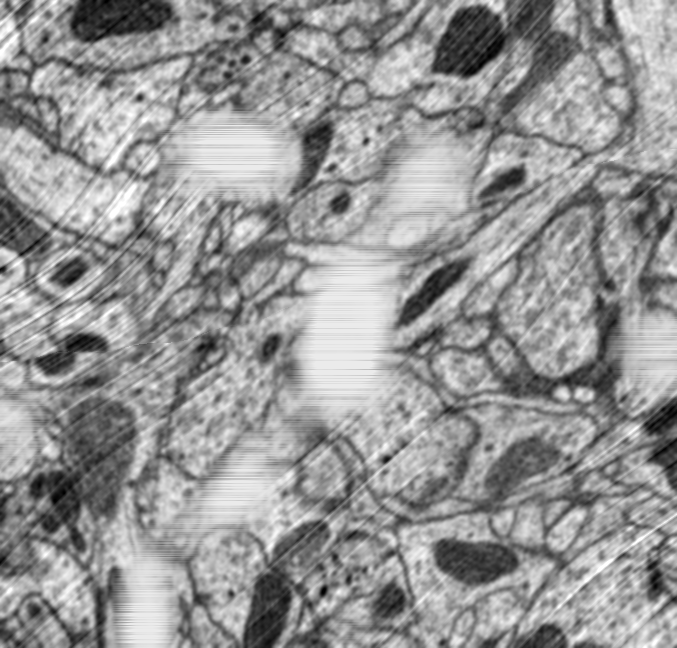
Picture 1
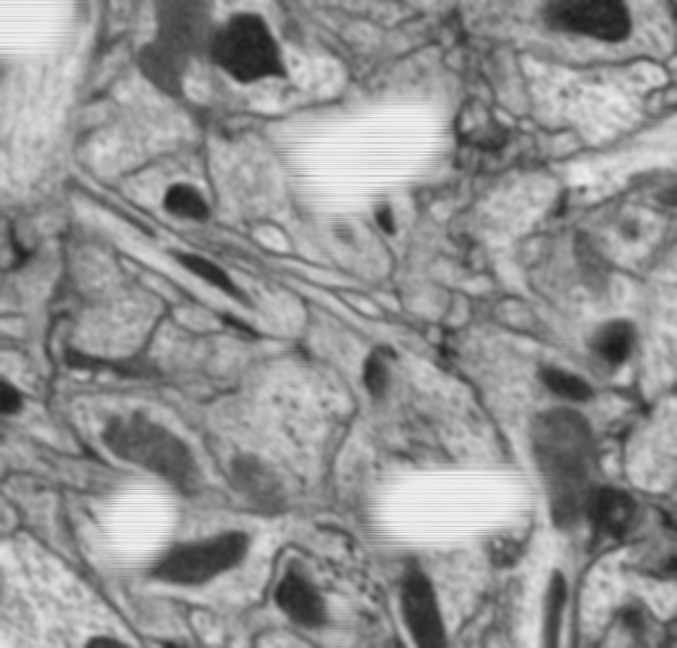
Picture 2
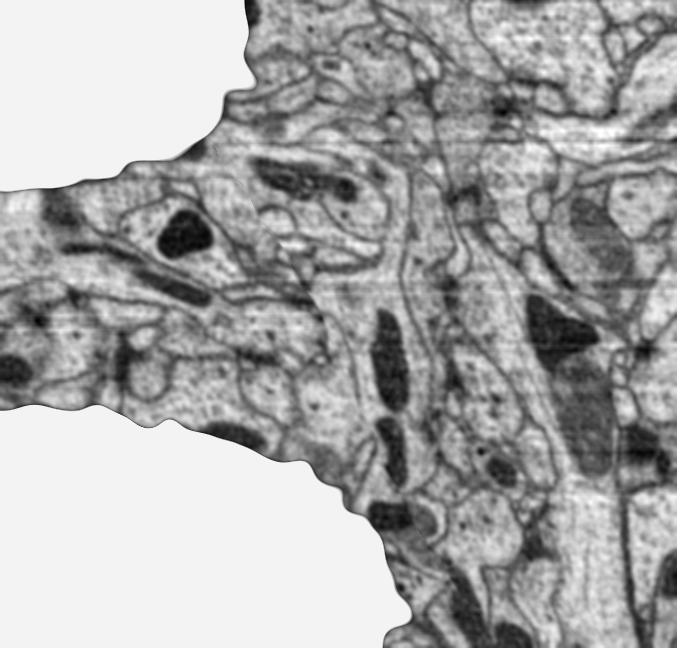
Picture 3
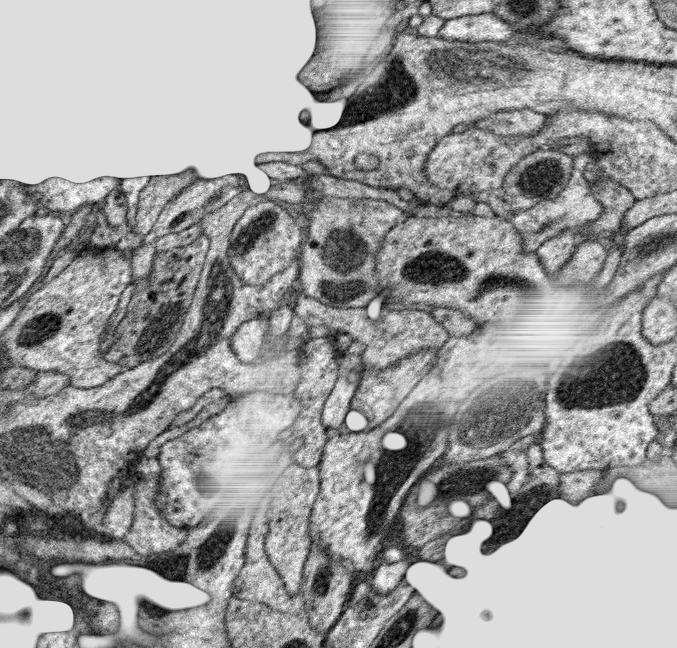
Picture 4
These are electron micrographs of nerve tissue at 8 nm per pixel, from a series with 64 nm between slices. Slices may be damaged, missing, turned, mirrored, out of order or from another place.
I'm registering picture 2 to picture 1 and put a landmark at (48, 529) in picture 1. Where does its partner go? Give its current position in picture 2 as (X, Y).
(615, 534)

